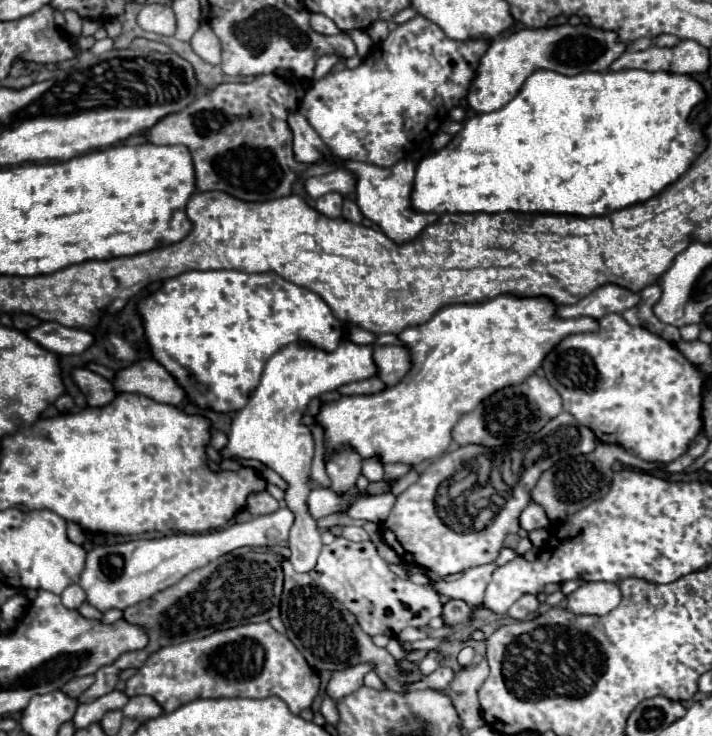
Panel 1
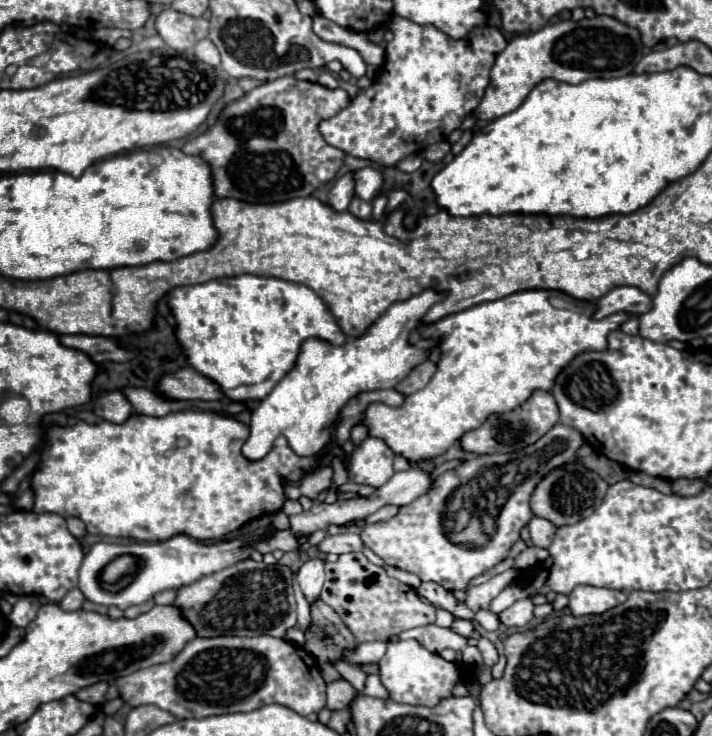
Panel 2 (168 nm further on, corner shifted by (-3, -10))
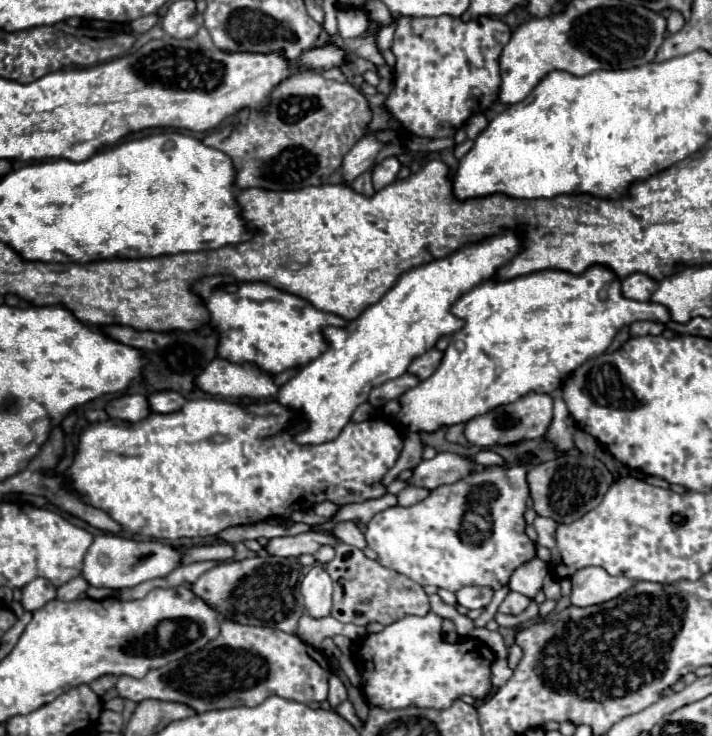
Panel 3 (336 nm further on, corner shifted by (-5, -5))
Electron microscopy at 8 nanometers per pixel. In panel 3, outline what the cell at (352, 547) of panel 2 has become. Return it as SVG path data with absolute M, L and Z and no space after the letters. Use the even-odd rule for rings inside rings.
M300 533L294 537L274 537L268 539L266 543L266 551L270 555L278 555L278 557L298 557L302 553L316 553L318 547L322 545L336 545L336 537L330 535L322 535L322 533Z

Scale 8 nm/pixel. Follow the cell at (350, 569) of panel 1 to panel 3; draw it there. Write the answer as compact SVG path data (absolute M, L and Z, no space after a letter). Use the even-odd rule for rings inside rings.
M338 543L336 557L326 563L326 571L334 581L332 617L342 623L368 625L372 621L378 621L382 625L388 625L404 615L426 615L430 611L428 595L424 593L422 585L410 581L408 577L402 577L400 573L394 573L392 569L382 567L374 559L368 559L358 547Z

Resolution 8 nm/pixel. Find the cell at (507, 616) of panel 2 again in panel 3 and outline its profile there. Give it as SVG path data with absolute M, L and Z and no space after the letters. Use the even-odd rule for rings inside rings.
M510 591L510 593L506 595L506 599L502 601L502 605L498 607L498 611L500 611L500 613L516 615L516 613L524 611L524 609L528 607L528 603L530 603L530 599L528 599L528 597L524 597L524 595L520 595L520 593Z

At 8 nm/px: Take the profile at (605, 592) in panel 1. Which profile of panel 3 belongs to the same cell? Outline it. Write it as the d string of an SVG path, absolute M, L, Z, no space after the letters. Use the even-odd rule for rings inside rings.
M602 567L578 569L572 575L572 605L588 607L596 603L606 603L634 585L628 577L612 577Z

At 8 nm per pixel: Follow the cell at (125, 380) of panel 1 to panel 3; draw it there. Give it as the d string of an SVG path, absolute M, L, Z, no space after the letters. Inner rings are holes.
M214 359L196 377L196 385L220 397L274 399L278 395L278 385L270 373L254 363L230 363L226 359Z

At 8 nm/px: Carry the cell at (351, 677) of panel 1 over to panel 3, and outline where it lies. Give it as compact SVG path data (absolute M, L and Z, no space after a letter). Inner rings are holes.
M338 675L330 677L330 691L328 691L328 703L332 709L336 709L342 701L346 701L346 687L344 683L338 679Z

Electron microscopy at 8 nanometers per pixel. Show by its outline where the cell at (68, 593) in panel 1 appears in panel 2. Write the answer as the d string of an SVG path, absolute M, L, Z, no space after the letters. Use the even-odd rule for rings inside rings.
M72 588L60 602L60 608L62 610L80 610L82 604L84 604L84 594L78 590L78 588Z

